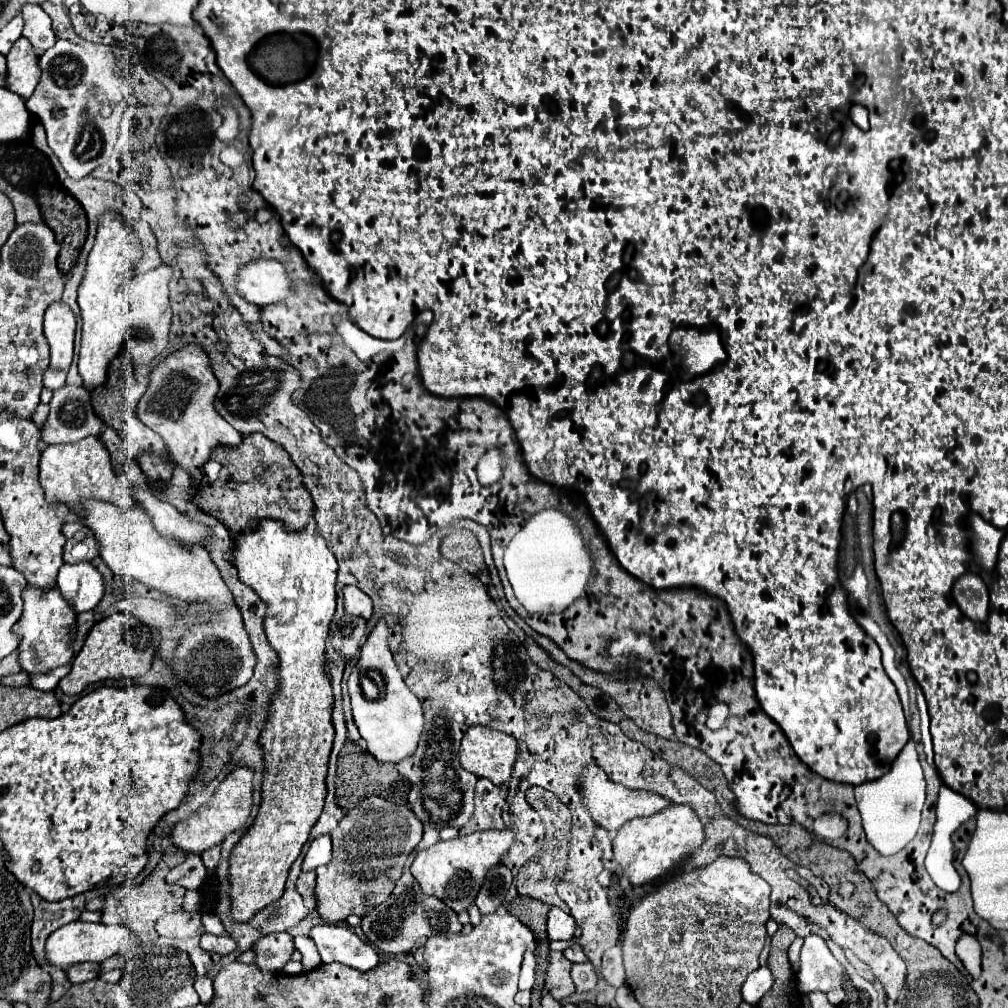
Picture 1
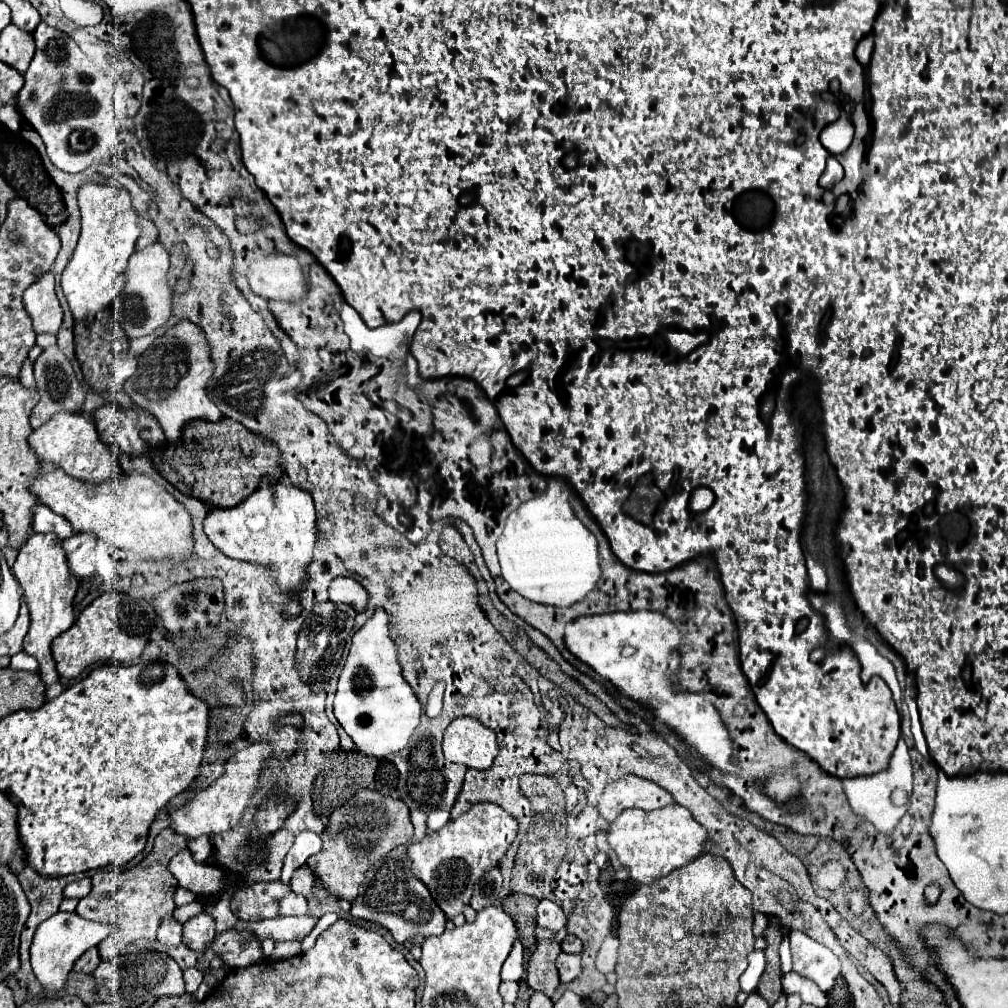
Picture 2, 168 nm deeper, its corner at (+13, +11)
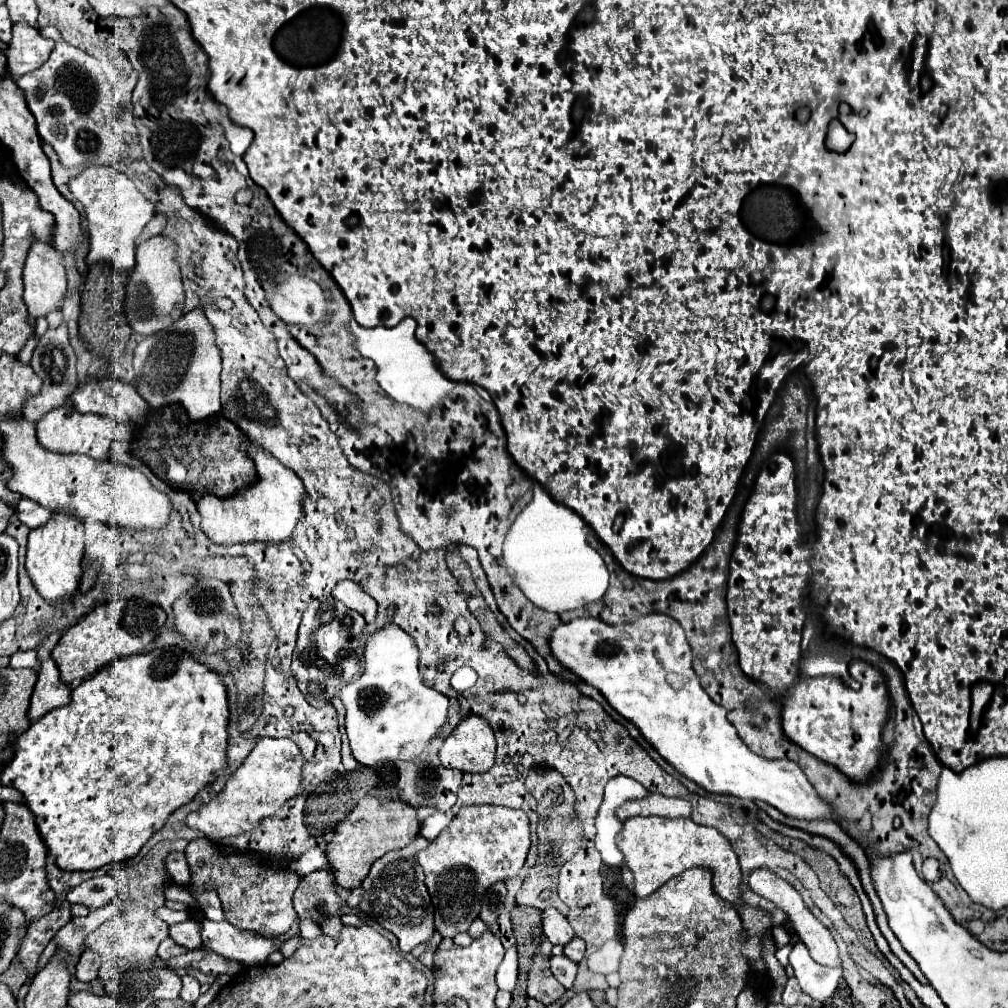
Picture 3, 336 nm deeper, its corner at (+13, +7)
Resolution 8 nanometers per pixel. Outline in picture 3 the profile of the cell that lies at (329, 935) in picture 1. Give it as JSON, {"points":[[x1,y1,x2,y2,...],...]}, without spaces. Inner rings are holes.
{"points":[[203,921,203,949,215,951,225,959,239,961,247,967,263,965,267,957,281,949,283,941,279,937,265,937,259,933,243,931,229,921]]}

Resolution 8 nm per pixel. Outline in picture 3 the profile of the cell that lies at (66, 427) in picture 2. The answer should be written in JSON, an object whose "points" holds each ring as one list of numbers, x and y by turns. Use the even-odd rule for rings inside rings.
{"points":[[63,405,53,411,49,411,39,423,37,423,37,441,43,449,55,451,55,453,85,453,93,457,95,461,109,461,109,447,113,441,113,429,115,423,109,417,103,415,91,415,91,413,79,413,73,405]]}

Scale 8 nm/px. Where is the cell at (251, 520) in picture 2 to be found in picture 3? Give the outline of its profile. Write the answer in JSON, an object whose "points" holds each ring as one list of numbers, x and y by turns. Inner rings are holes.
{"points":[[247,443,245,451,255,461,257,483,227,499,203,495,197,501,197,509,201,513,201,529,217,545,235,545,253,541,283,543,291,539,299,519,303,517,305,487,291,469,283,467,275,457,265,455,265,451,259,445]]}

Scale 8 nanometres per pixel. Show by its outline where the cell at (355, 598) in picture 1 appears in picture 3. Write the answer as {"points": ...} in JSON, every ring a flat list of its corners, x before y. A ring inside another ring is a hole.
{"points":[[339,581,331,593,335,599,343,601,349,609,361,613,365,617,367,623,375,621,375,613,377,613,377,603,371,595,367,595,357,583,353,581]]}

